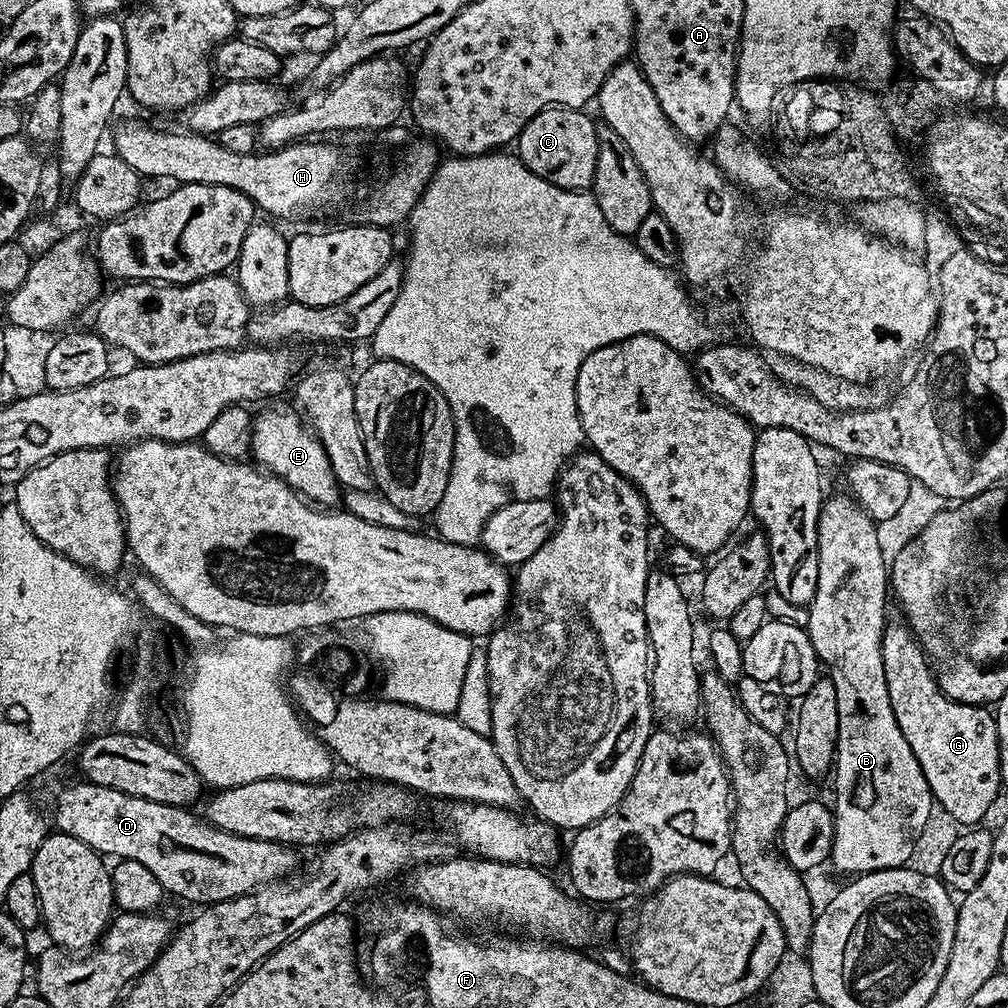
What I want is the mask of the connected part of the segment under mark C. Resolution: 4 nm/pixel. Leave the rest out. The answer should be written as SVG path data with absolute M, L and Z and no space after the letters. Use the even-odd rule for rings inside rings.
M553 106L543 108L522 129L518 137L520 161L534 174L546 178L554 186L568 192L583 192L591 189L596 182L598 166L597 121L579 108Z

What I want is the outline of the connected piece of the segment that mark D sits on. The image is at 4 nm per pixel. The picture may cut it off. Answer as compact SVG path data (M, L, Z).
M87 782L68 784L52 800L55 827L68 836L86 842L105 858L137 860L158 878L169 897L193 900L196 906L217 904L238 898L257 888L293 875L296 868L295 847L235 836L198 818L184 806L173 806L122 794Z

